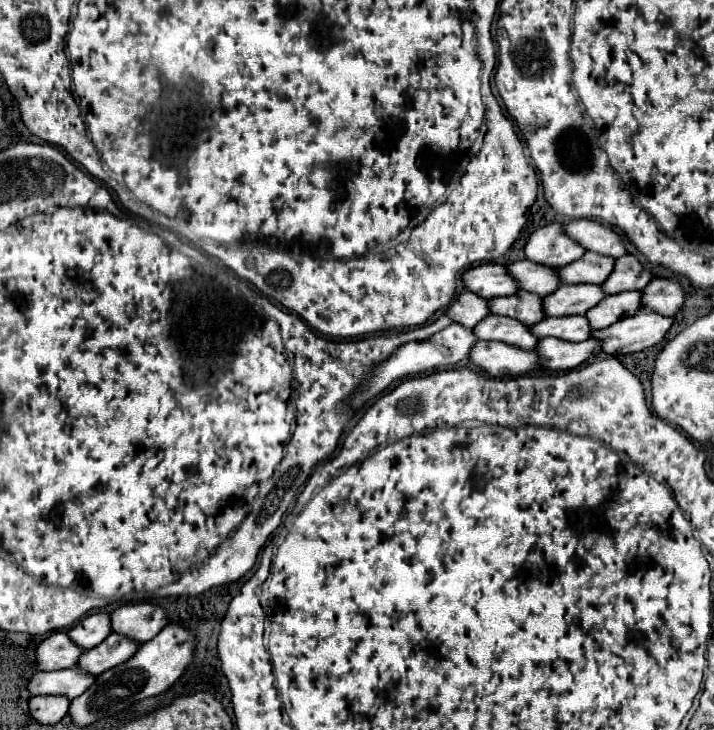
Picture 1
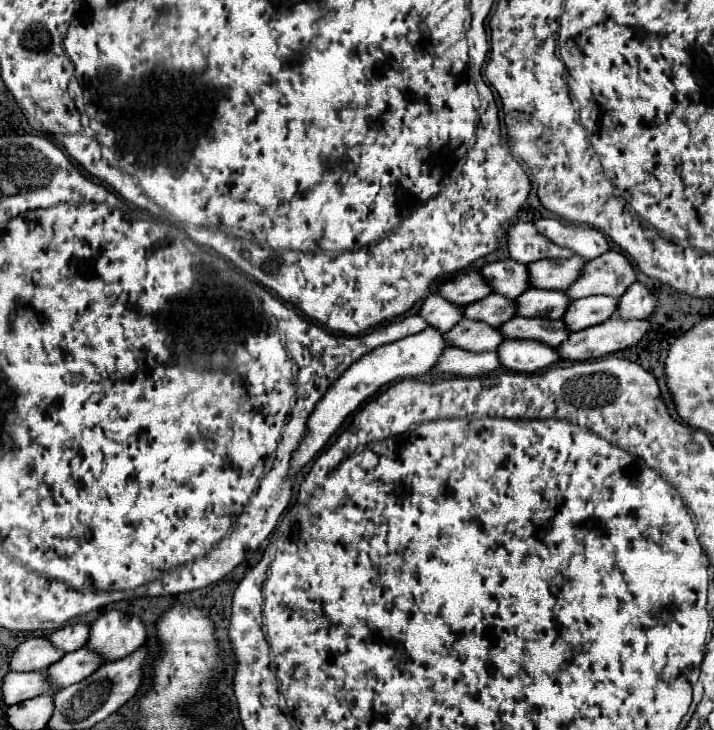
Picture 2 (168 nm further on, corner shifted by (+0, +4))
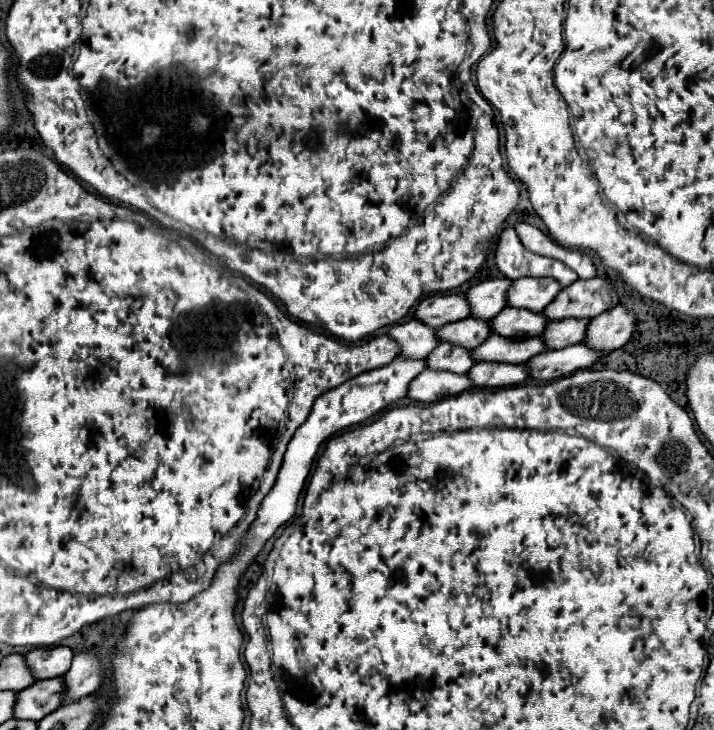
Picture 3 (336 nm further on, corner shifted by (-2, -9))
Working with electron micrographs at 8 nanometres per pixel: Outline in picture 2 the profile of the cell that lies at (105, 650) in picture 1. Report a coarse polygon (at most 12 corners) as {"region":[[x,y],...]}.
{"region":[[88,647],[48,667],[58,687],[90,677],[104,659]]}

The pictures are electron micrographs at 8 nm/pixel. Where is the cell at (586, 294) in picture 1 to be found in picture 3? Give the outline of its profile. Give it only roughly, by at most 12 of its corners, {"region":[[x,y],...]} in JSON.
{"region":[[502,310],[490,330],[506,338],[540,336],[546,318],[530,310]]}

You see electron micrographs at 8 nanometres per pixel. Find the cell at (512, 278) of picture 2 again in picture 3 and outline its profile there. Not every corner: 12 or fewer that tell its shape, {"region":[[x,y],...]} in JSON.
{"region":[[480,282],[464,298],[470,316],[492,320],[506,308],[512,282]]}

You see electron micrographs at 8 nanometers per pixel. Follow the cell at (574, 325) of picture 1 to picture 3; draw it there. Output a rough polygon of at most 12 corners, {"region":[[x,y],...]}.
{"region":[[490,334],[474,362],[524,364],[546,350],[542,338]]}

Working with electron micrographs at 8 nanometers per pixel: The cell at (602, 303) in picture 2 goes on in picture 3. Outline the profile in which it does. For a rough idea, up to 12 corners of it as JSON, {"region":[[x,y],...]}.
{"region":[[556,320],[546,324],[542,340],[560,350],[584,340],[590,320]]}

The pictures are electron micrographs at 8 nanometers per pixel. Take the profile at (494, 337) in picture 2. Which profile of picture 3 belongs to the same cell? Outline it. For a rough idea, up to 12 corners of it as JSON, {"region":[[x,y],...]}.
{"region":[[442,342],[426,356],[430,370],[466,374],[470,350]]}

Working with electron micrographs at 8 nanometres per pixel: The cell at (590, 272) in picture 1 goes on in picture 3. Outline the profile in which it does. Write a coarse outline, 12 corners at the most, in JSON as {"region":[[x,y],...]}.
{"region":[[520,278],[508,306],[542,312],[556,298],[556,280]]}

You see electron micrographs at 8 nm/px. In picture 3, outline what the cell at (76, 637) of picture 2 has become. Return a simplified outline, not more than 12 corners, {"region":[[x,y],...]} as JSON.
{"region":[[66,646],[36,648],[24,660],[36,680],[70,670]]}

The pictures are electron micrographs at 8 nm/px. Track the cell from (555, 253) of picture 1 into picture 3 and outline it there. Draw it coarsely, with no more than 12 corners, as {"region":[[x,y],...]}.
{"region":[[514,228],[500,234],[494,262],[508,280],[578,276],[554,258],[526,250]]}

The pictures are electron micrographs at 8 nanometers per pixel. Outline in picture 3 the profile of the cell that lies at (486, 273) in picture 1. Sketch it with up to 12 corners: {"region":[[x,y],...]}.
{"region":[[462,294],[428,296],[414,318],[430,328],[470,316]]}

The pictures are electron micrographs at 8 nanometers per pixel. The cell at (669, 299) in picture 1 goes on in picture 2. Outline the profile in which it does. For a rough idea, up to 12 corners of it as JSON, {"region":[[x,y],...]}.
{"region":[[636,281],[620,297],[620,317],[648,319],[656,295]]}

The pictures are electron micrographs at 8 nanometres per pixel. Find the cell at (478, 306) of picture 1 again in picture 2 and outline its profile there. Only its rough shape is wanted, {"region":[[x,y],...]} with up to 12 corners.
{"region":[[428,295],[420,315],[446,333],[464,317],[464,307]]}

